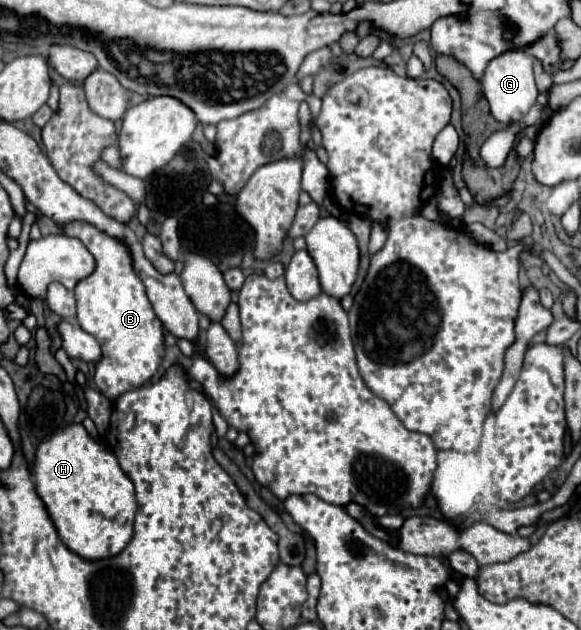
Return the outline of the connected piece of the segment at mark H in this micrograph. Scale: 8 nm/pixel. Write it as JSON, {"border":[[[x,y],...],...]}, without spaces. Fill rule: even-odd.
{"border":[[[71,424],[57,432],[53,438],[38,444],[32,470],[35,490],[43,500],[49,518],[53,520],[59,540],[83,560],[105,560],[117,556],[133,538],[133,520],[137,512],[137,500],[133,482],[121,470],[117,458],[99,442],[95,442],[81,424]]]}

